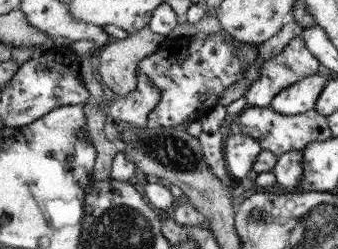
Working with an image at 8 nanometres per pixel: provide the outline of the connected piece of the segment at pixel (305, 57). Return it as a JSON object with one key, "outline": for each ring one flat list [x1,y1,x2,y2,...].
{"outline":[[300,36,294,37,283,51,260,67,260,77,245,90,246,107,267,107,275,94,303,77,317,74,321,62,307,49]]}

